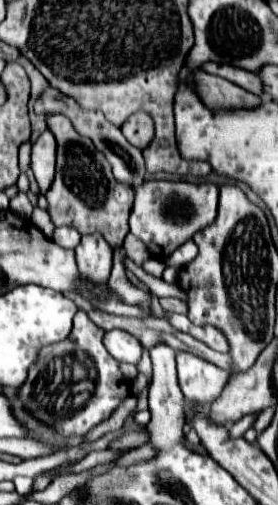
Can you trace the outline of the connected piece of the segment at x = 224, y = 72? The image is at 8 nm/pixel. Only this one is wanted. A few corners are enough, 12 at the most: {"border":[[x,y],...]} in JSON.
{"border":[[204,63],[204,71],[224,77],[262,97],[260,77],[222,63]]}

